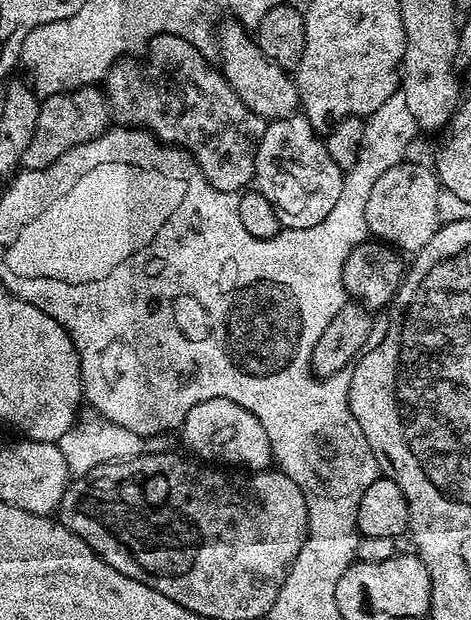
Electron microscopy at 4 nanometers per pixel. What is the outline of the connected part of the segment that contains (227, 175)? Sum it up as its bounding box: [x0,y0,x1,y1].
[21,34,266,194]

